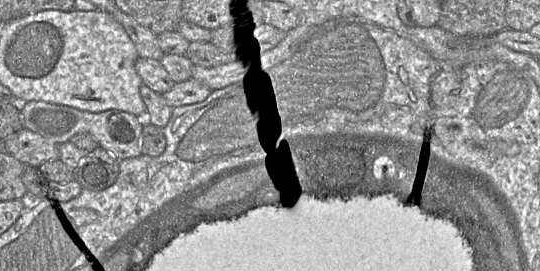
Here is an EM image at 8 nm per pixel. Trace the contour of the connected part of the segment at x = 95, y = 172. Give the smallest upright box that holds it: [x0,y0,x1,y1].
[74,146,119,190]

